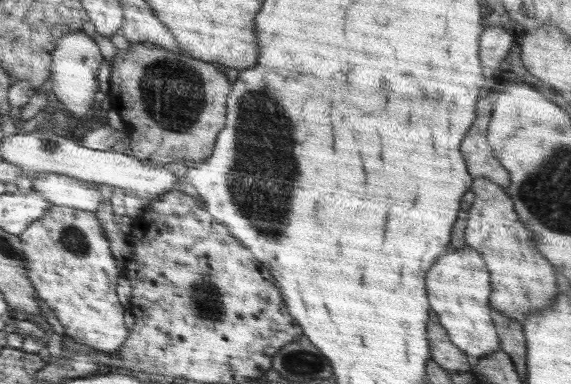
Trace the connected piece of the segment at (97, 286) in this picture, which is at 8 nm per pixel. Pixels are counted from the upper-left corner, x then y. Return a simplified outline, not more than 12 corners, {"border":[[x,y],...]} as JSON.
{"border":[[55,205],[19,235],[65,335],[128,338],[117,258],[95,213]]}

